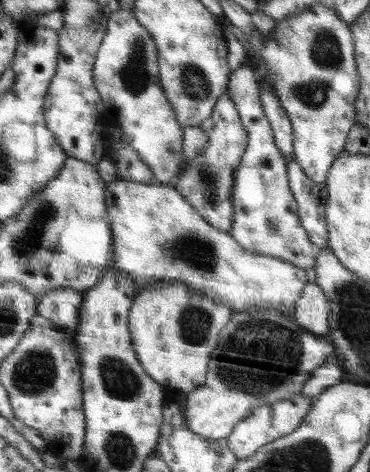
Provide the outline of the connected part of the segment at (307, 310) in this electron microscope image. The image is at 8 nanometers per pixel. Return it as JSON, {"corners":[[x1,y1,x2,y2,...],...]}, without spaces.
{"corners":[[308,282,301,297,296,301,295,321,317,335,325,335,329,331,330,305,324,291,317,283]]}

